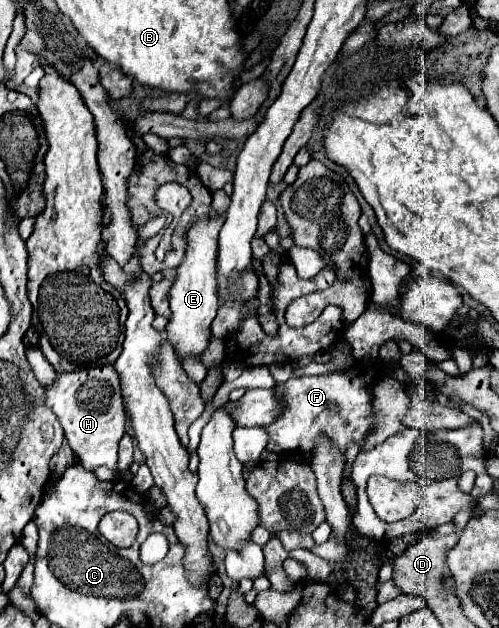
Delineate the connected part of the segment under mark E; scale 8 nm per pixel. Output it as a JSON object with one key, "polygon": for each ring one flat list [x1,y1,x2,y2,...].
{"polygon":[[211,214,209,218,205,218,203,222,195,224,189,230,189,236,187,236,189,248,187,248,185,260,177,268,177,278,175,278,175,284,169,292,171,318,167,322,165,334,167,334,167,342,171,342,179,360,185,360,185,358,199,360,211,340,209,326,217,314,215,254,217,254,217,236,219,236,223,222,225,222,225,218]]}

